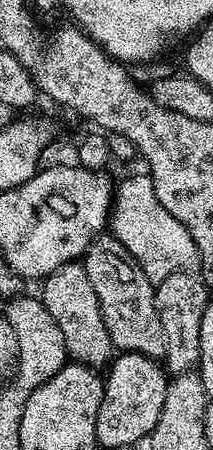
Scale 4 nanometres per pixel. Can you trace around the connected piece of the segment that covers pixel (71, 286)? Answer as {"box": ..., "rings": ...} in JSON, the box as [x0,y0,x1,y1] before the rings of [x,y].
{"box":[39,260,115,371],"rings":[[[80,260],[69,261],[40,282],[39,299],[47,307],[51,319],[59,323],[63,331],[63,343],[66,354],[78,365],[88,365],[98,371],[104,370],[112,362],[115,350],[111,335],[107,335],[107,323],[103,323],[103,311],[99,311],[99,298],[87,271]]]}

